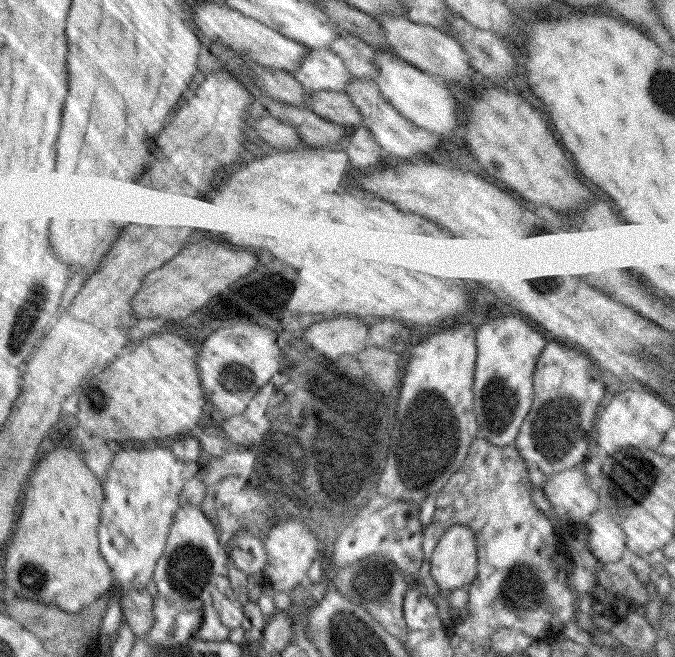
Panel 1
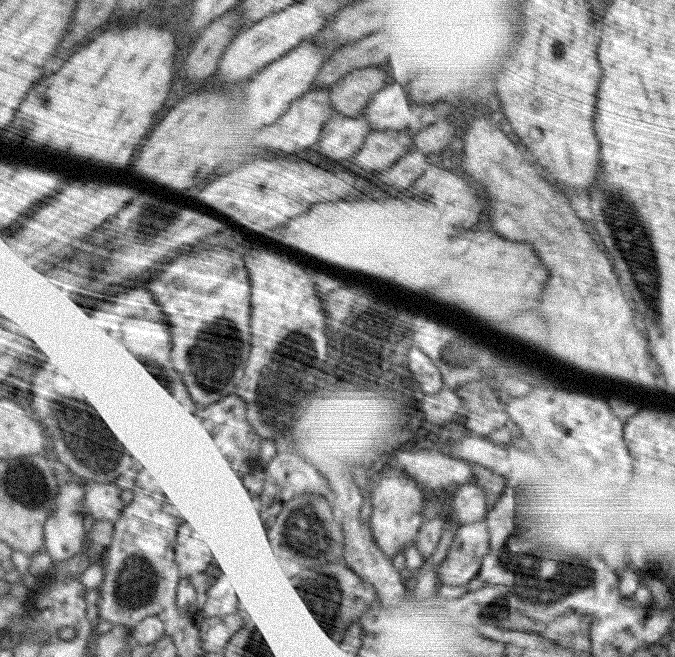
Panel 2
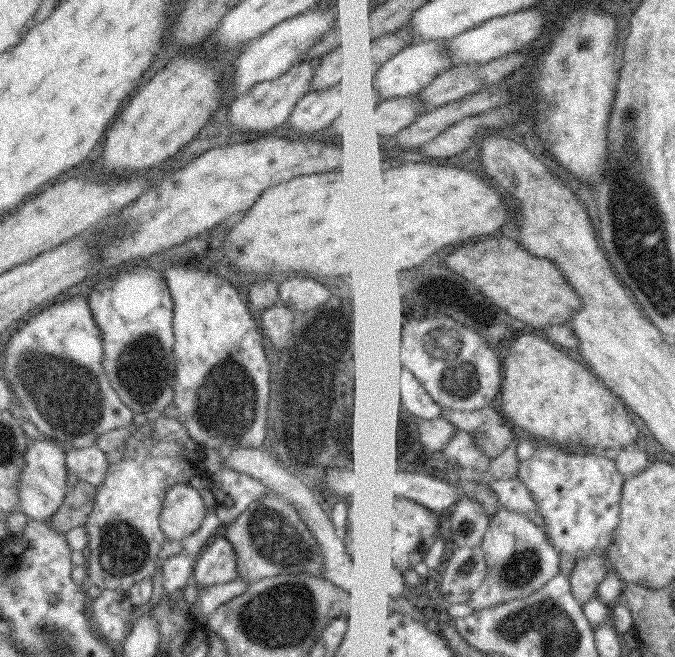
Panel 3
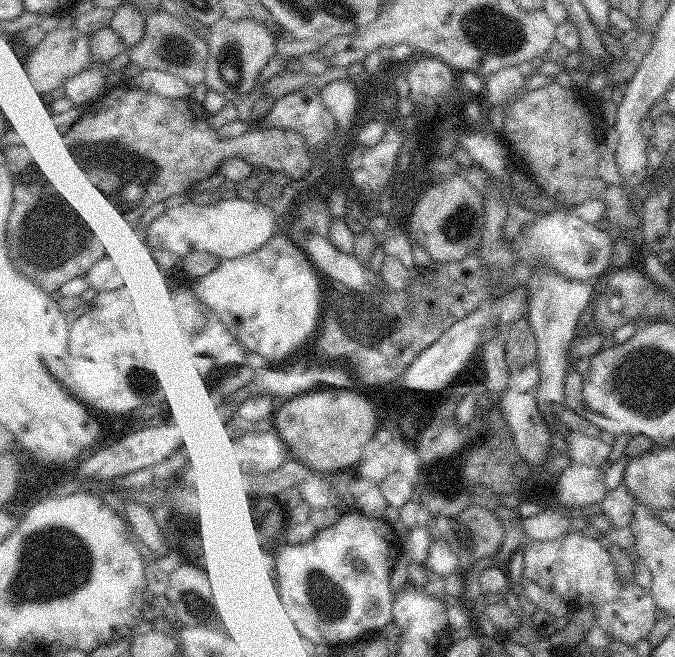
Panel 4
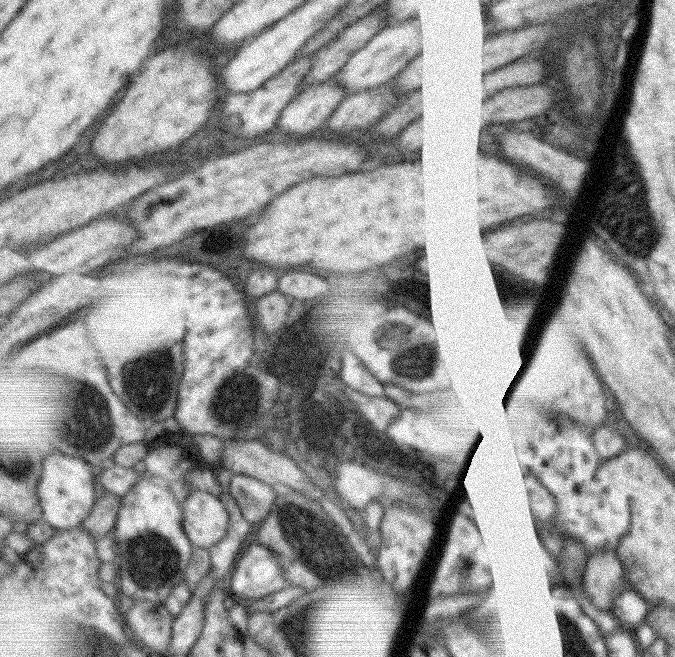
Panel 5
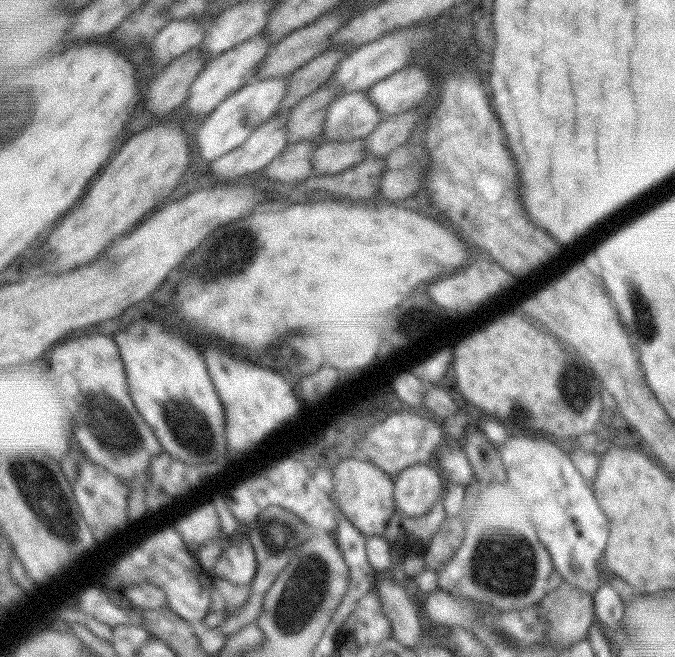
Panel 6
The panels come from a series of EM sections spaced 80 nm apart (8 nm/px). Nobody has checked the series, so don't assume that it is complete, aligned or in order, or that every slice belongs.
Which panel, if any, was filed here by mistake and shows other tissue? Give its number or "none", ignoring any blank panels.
4

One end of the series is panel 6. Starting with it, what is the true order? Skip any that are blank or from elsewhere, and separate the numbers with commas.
6, 1, 2, 3, 5

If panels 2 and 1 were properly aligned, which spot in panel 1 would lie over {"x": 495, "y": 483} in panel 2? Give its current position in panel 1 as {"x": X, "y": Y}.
{"x": 209, "y": 498}

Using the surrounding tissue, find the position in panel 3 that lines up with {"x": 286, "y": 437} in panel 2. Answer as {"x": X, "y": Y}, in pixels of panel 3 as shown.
{"x": 234, "y": 455}

